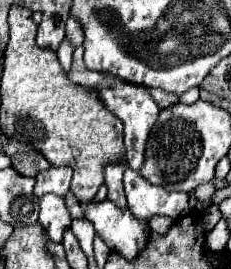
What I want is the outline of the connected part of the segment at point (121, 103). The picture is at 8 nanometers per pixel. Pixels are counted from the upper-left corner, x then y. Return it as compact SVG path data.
M77 47L75 53L73 53L73 65L69 69L69 79L73 83L77 83L82 87L85 87L89 91L96 91L95 95L103 101L103 105L123 121L125 125L125 147L127 147L127 167L131 169L139 169L143 165L143 149L145 149L145 141L147 141L147 135L153 127L153 123L157 121L157 115L159 115L159 107L157 103L153 101L151 93L147 87L143 85L133 85L133 83L127 83L123 79L119 79L117 75L102 75L100 72L89 71L83 63L83 47Z

